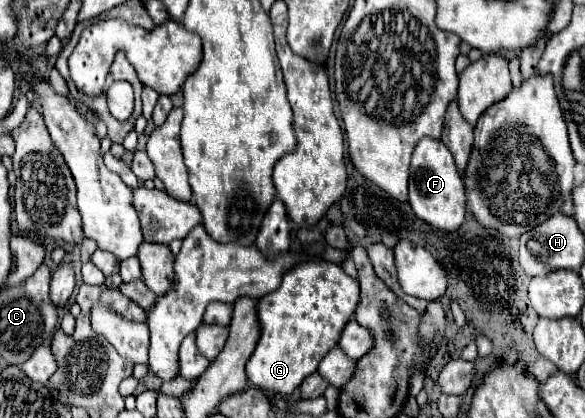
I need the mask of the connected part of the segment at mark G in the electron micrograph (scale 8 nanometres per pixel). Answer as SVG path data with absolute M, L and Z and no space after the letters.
M321 257L303 259L293 265L283 275L281 287L265 295L257 305L259 341L247 361L247 377L251 385L271 393L291 395L307 375L317 371L319 361L329 349L337 345L357 301L359 283L349 277L341 265Z

